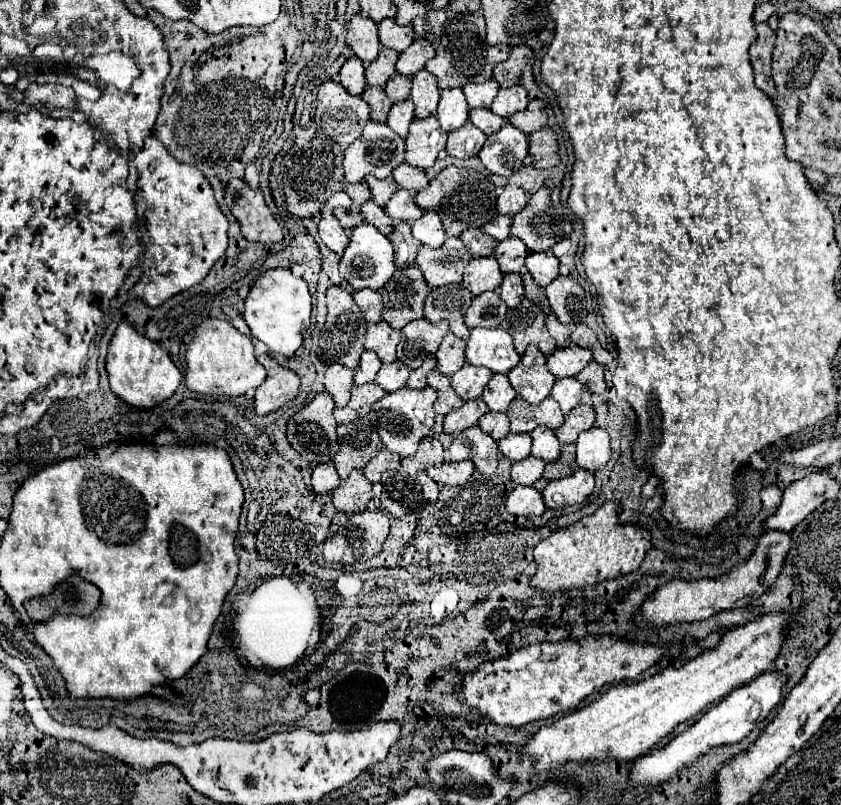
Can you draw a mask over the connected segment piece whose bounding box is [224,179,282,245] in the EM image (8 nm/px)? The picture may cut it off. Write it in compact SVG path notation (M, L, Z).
M234 179L228 183L224 199L248 241L282 243L282 227L270 213L260 189L252 189L244 179Z

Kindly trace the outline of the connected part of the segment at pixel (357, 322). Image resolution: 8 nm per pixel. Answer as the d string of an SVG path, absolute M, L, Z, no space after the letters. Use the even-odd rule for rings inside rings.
M330 287L326 291L328 297L328 319L320 331L320 341L316 355L324 363L344 363L346 367L356 369L360 363L360 355L364 351L364 337L366 337L366 319L358 305L354 303L352 295L340 287Z

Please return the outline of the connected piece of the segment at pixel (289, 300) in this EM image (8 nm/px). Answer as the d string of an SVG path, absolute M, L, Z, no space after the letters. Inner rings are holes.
M270 269L262 273L248 293L244 319L252 337L266 343L272 353L294 357L310 327L310 293L304 279L294 277L288 269Z

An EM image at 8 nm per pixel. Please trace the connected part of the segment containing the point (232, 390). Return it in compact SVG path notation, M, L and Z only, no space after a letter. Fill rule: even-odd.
M208 319L186 335L186 343L182 345L180 363L184 367L184 381L190 391L204 395L226 395L240 397L252 395L256 387L266 381L264 367L254 357L254 347L250 337L240 333L228 321Z

